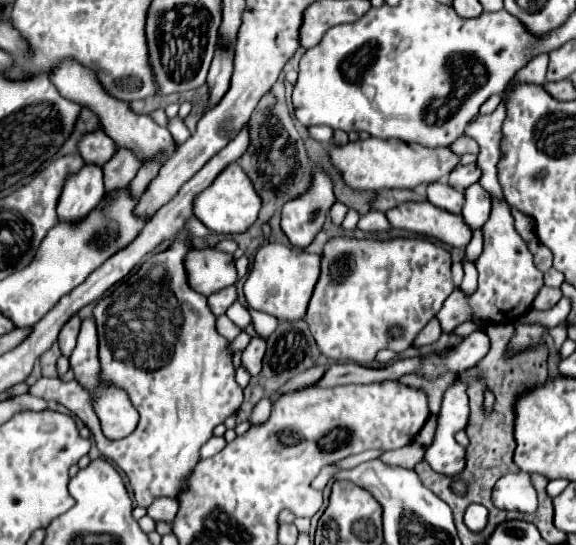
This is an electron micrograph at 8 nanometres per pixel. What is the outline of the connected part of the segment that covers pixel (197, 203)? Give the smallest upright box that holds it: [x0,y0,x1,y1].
[194,162,262,234]

